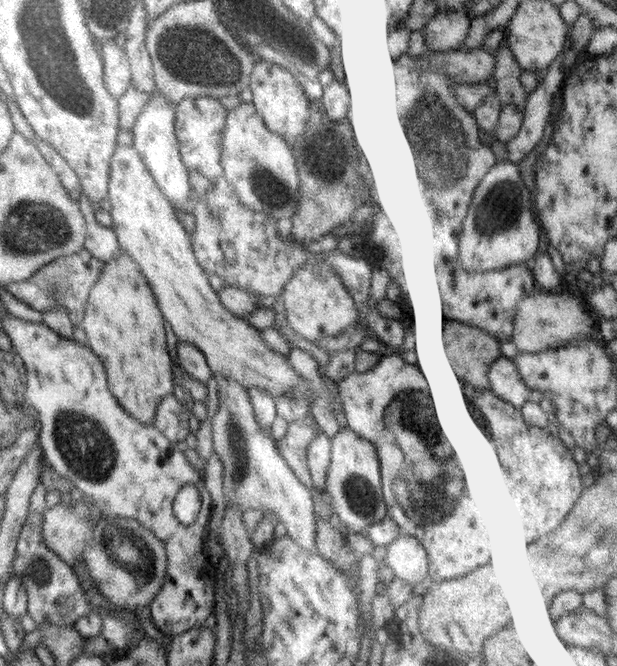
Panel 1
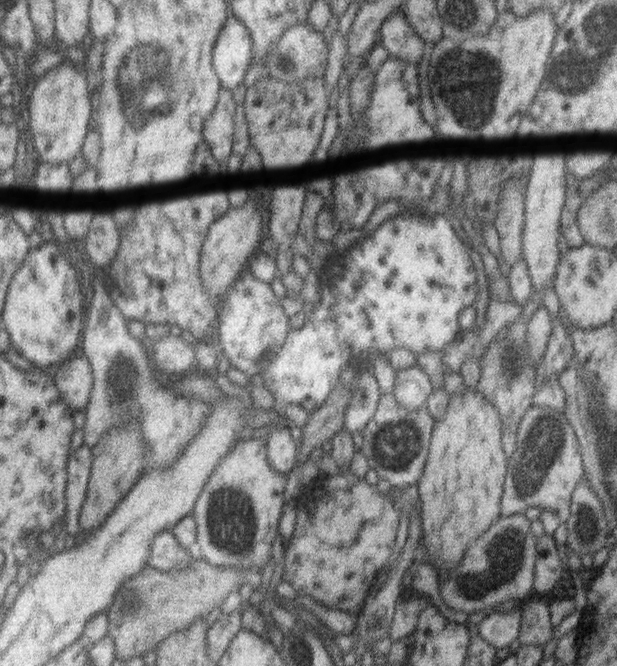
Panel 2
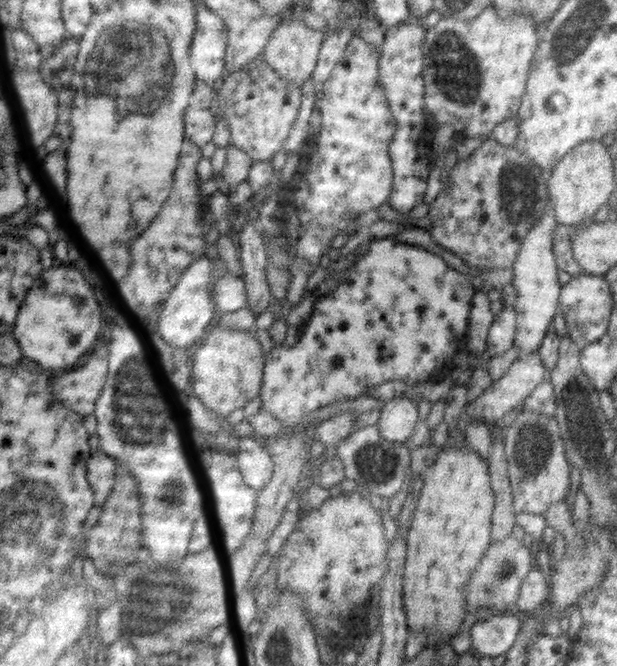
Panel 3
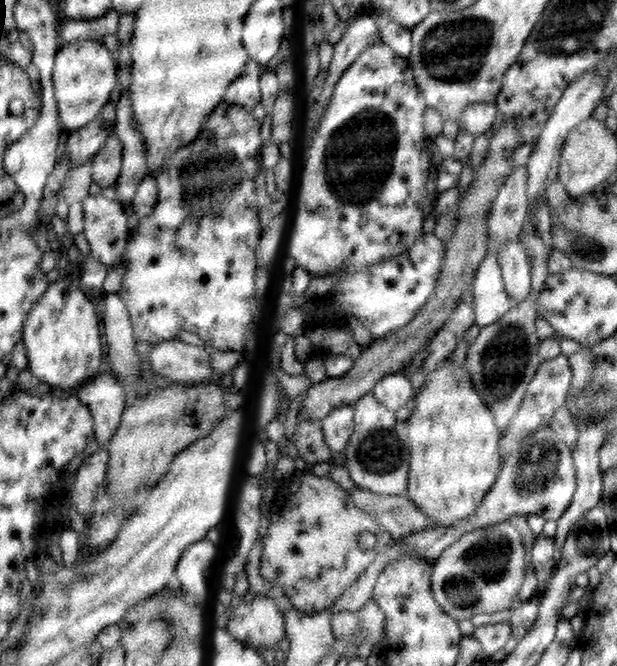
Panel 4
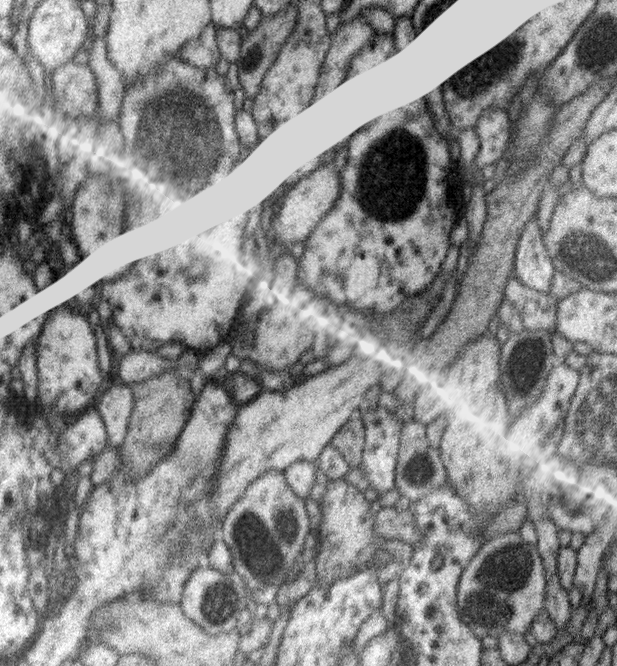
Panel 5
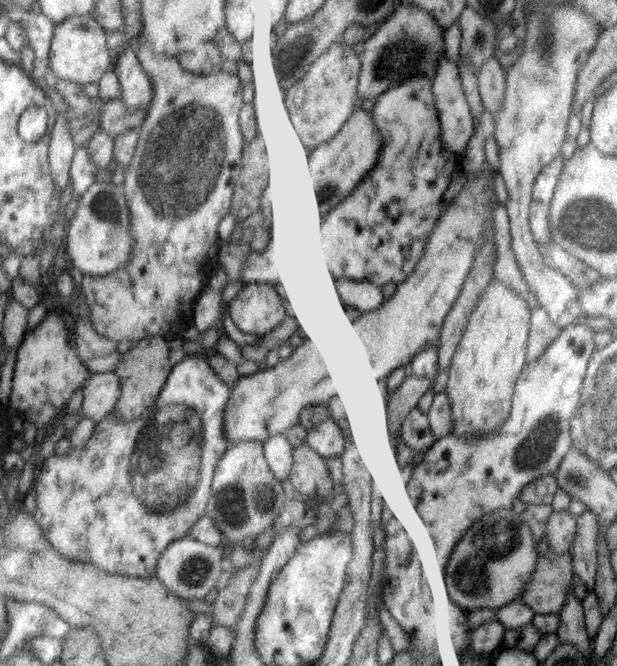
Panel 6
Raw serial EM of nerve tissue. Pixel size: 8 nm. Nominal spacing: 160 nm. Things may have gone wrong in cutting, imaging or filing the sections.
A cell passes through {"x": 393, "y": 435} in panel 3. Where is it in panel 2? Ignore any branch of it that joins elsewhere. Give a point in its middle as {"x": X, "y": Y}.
{"x": 413, "y": 387}

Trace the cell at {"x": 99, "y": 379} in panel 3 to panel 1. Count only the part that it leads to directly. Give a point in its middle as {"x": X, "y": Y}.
{"x": 503, "y": 384}

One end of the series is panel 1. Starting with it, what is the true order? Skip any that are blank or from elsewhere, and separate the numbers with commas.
1, 6, 5, 4, 2, 3

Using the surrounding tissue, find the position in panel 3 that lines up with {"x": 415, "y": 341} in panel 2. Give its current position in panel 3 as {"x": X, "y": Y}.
{"x": 405, "y": 362}

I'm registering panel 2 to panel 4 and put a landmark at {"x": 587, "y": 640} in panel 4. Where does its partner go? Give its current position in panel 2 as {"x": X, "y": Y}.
{"x": 593, "y": 634}

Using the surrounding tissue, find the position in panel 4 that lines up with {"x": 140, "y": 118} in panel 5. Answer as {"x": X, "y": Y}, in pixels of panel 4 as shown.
{"x": 177, "y": 145}

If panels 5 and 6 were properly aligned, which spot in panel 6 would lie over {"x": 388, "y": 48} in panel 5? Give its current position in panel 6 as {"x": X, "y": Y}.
{"x": 419, "y": 67}

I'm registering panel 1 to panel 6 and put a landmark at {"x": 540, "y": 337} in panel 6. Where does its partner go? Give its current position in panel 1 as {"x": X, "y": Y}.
{"x": 84, "y": 343}

